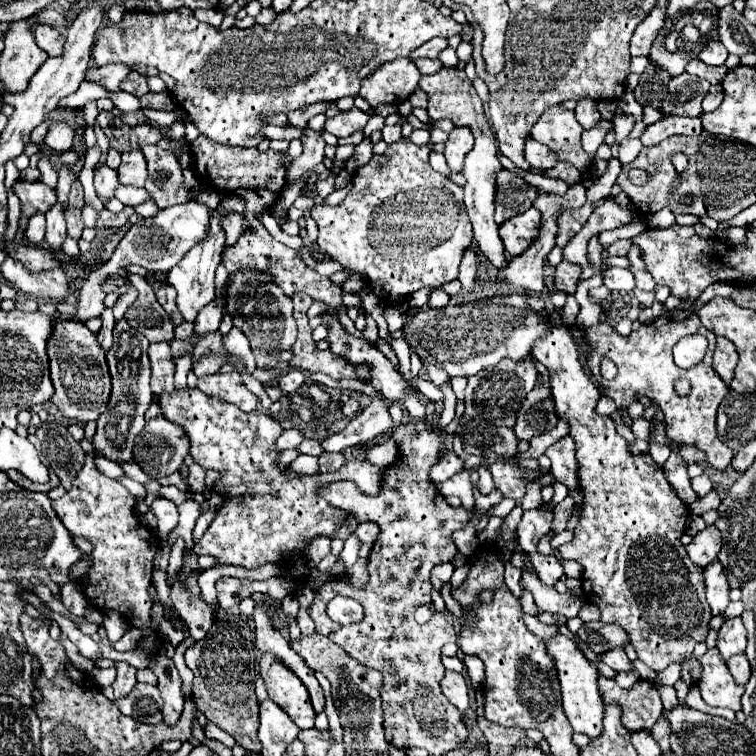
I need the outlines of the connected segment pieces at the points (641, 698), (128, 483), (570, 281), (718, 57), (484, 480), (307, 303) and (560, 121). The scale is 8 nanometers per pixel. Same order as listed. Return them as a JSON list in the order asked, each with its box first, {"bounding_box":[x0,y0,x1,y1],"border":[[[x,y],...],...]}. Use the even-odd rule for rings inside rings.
[{"bounding_box":[599,677,661,731],"border":[[[599,677],[599,691],[605,703],[617,703],[621,707],[621,723],[629,731],[651,729],[661,717],[661,697],[651,683],[637,681],[633,687],[621,689],[613,679]]]},{"bounding_box":[119,475,147,497],"border":[[[123,475],[123,477],[119,477],[119,481],[121,481],[121,485],[125,485],[125,489],[127,489],[129,493],[133,493],[135,497],[145,497],[145,495],[147,495],[141,483],[131,481],[131,479],[129,479],[129,477],[125,477],[125,475]]]},{"bounding_box":[555,261,581,295],"border":[[[563,261],[563,267],[555,269],[555,287],[557,287],[557,291],[565,293],[565,295],[573,295],[575,289],[577,289],[579,277],[581,277],[581,265],[573,265],[573,263]]]},{"bounding_box":[699,41,727,65],"border":[[[709,41],[701,53],[699,53],[699,59],[707,65],[723,65],[725,59],[727,59],[727,49],[721,45],[721,41]]]},{"bounding_box":[475,466,494,495],"border":[[[478,466],[475,469],[479,474],[479,491],[483,495],[488,495],[494,489],[494,481],[491,477],[491,473],[485,466]]]},{"bounding_box":[289,293,355,379],"border":[[[297,293],[293,297],[293,303],[295,303],[295,319],[297,319],[299,335],[297,335],[297,341],[293,343],[293,349],[291,349],[293,357],[289,361],[289,367],[305,369],[311,373],[321,371],[333,379],[339,379],[339,377],[353,379],[355,369],[353,369],[353,365],[349,365],[349,361],[345,357],[339,357],[331,351],[321,351],[315,345],[315,341],[311,337],[313,329],[307,319],[307,309],[311,307],[313,299],[305,293]]]},{"bounding_box":[531,105,593,175],"border":[[[560,105],[549,107],[533,126],[531,137],[551,151],[557,153],[559,161],[571,161],[583,175],[589,173],[589,165],[593,161],[582,148],[581,135],[583,129],[575,118],[573,110]],[[569,121],[575,121],[573,125]]]}]

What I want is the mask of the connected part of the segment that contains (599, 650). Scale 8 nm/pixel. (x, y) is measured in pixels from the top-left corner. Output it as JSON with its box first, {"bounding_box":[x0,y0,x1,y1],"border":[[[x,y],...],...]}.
{"bounding_box":[577,621,629,655],"border":[[[591,621],[591,623],[583,623],[583,627],[577,631],[577,641],[585,641],[585,645],[593,649],[593,653],[603,655],[609,649],[623,647],[625,643],[629,643],[629,637],[617,625]]]}

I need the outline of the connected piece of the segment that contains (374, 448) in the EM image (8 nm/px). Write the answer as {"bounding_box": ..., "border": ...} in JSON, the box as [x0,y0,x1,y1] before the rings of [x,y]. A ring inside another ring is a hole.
{"bounding_box":[365,443,397,467],"border":[[[395,443],[371,445],[365,453],[365,459],[377,467],[389,467],[397,459],[397,447],[395,447]]]}

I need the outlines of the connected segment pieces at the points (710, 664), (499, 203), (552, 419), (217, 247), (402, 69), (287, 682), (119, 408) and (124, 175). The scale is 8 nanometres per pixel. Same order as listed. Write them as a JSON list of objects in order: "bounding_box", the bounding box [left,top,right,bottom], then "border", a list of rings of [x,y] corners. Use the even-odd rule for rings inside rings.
[{"bounding_box":[697,649,745,711],"border":[[[709,649],[697,661],[701,663],[701,679],[697,681],[697,687],[701,691],[703,701],[707,705],[719,705],[719,707],[729,707],[733,711],[739,711],[741,695],[745,687],[733,681],[733,675],[729,673],[719,651]]]},{"bounding_box":[495,169,539,223],"border":[[[501,169],[497,173],[497,197],[495,197],[495,221],[505,223],[507,219],[525,213],[533,207],[539,189],[527,183],[519,173],[511,169]]]},{"bounding_box":[515,365,559,439],"border":[[[543,365],[537,367],[543,375],[541,387],[533,389],[527,395],[527,401],[523,401],[523,409],[519,411],[517,425],[515,425],[515,435],[519,439],[531,439],[535,435],[541,435],[549,429],[553,429],[559,421],[555,409],[553,409],[553,399],[551,399],[551,389],[549,389],[549,373]]]},{"bounding_box":[169,211,225,323],"border":[[[213,211],[209,235],[201,243],[197,243],[191,251],[187,251],[187,255],[183,257],[183,261],[169,271],[169,283],[177,289],[177,309],[179,309],[181,317],[183,317],[183,321],[195,323],[199,311],[207,303],[211,303],[215,299],[213,277],[215,277],[215,267],[221,261],[223,241],[225,241],[225,235],[223,235],[223,229],[219,227],[219,211]]]},{"bounding_box":[361,59,421,107],"border":[[[411,59],[389,61],[361,83],[361,95],[371,107],[381,103],[401,103],[417,89],[419,77],[421,73]]]},{"bounding_box":[261,653,315,729],"border":[[[271,653],[261,657],[261,677],[267,685],[269,697],[295,721],[295,725],[299,729],[311,729],[315,711],[303,681],[291,669],[285,669],[285,665],[281,665]]]},{"bounding_box":[93,319,153,461],"border":[[[121,319],[115,329],[113,329],[115,341],[111,351],[107,353],[107,365],[111,373],[111,397],[107,403],[107,411],[99,415],[97,419],[97,433],[93,447],[101,453],[105,453],[107,459],[111,461],[131,461],[133,459],[133,439],[141,433],[145,427],[145,411],[153,401],[153,393],[149,387],[149,357],[147,357],[147,347],[149,341],[137,331],[131,329],[125,319]]]},{"bounding_box":[117,151,147,187],"border":[[[125,151],[121,153],[121,165],[117,169],[121,185],[143,187],[147,181],[147,165],[141,151]]]}]

